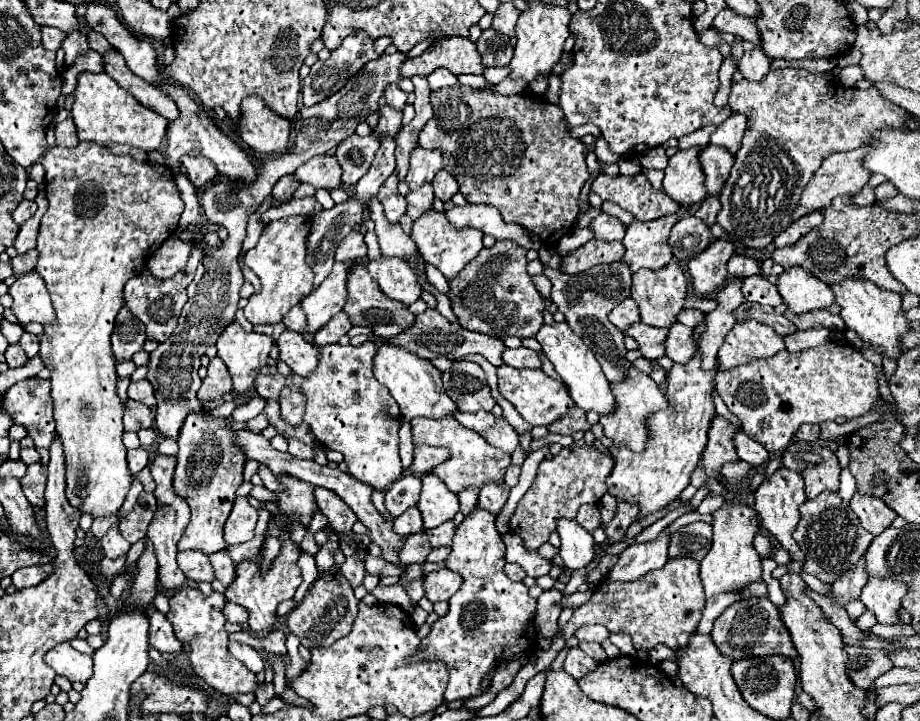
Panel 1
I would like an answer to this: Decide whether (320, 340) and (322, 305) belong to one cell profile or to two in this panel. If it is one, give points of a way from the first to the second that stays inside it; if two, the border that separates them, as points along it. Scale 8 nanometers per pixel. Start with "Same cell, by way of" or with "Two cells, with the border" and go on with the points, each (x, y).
Two cells, with the border (313, 337), (316, 336), (316, 333), (328, 321), (334, 318), (334, 315), (343, 311)

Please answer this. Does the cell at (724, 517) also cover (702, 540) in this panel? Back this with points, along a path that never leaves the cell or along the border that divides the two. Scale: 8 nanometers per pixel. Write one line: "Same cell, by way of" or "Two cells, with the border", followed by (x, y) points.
Two cells, with the border (699, 562), (702, 561), (702, 559), (704, 559), (704, 557), (708, 554), (708, 551), (710, 551), (710, 549), (712, 548), (712, 525)

